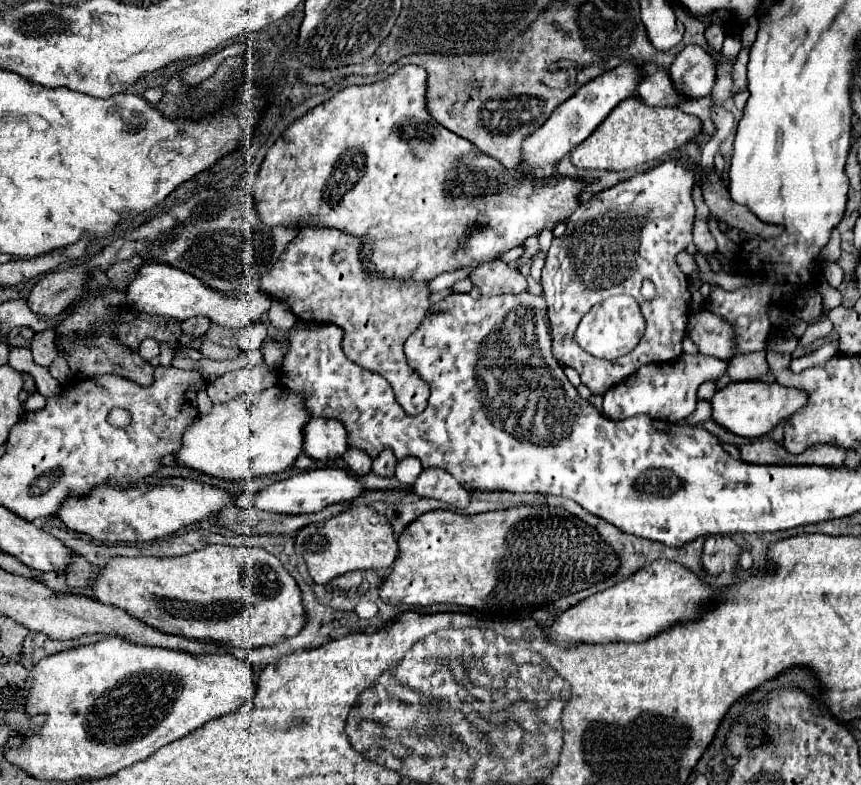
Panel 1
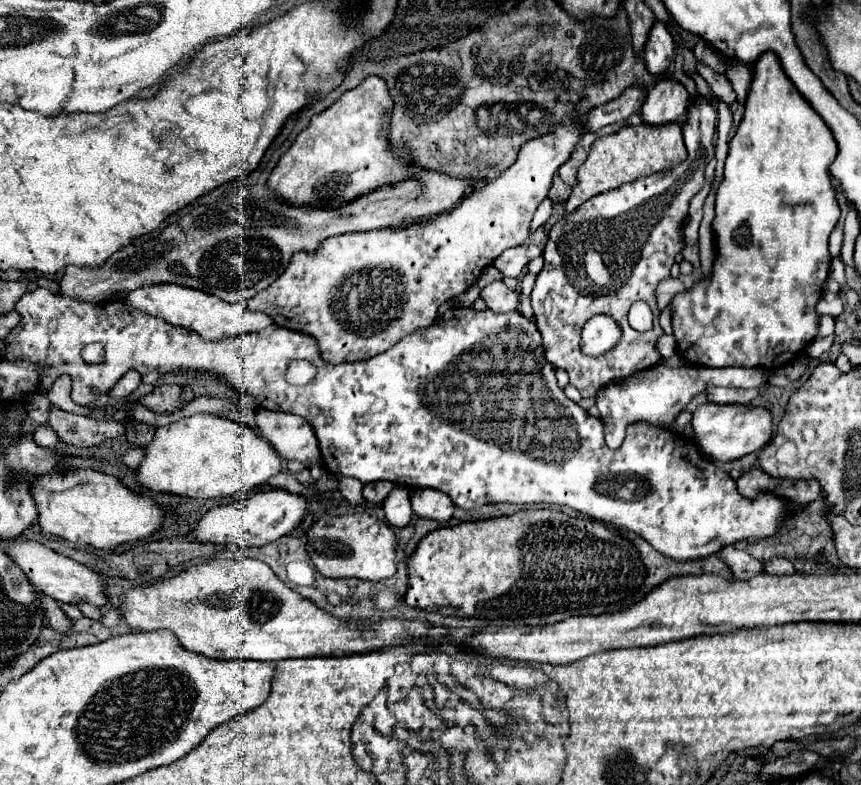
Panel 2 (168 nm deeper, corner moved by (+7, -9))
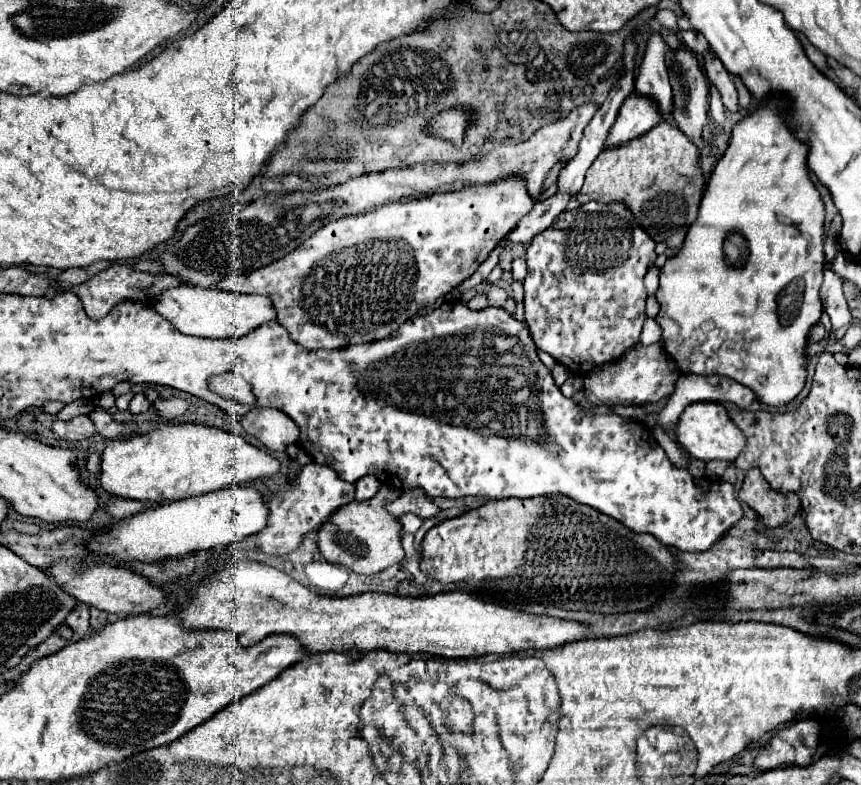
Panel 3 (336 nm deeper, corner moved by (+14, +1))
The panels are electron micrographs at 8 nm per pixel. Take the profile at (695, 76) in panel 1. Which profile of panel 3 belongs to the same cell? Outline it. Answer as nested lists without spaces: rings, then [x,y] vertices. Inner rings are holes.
[[[642,94],[628,96],[610,130],[606,146],[610,148],[638,138],[654,128],[660,120],[660,110],[656,110],[656,102],[652,102],[652,98],[644,98]]]

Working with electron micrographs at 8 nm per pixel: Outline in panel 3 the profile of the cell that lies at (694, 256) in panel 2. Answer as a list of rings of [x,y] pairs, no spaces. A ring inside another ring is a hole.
[[[662,120],[642,138],[634,138],[612,150],[604,148],[588,168],[584,186],[580,188],[580,194],[576,194],[576,200],[580,204],[590,200],[600,200],[604,204],[620,200],[630,206],[640,226],[644,226],[656,242],[680,250],[688,228],[698,216],[702,192],[704,180],[698,168],[698,148],[680,134],[678,126]]]

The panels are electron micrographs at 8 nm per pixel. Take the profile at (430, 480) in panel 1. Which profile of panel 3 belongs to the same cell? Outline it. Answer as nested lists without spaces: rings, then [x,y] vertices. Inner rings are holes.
[[[404,490],[396,500],[386,502],[384,508],[388,508],[388,514],[392,514],[394,518],[404,512],[412,512],[420,518],[432,518],[438,514],[438,506],[422,490]]]

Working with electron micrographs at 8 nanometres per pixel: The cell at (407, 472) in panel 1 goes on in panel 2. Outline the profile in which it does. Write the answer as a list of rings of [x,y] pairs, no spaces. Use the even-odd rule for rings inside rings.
[[[395,486],[391,490],[391,494],[387,496],[387,500],[383,502],[383,510],[385,510],[385,518],[393,528],[405,528],[411,524],[413,518],[413,510],[409,504],[409,488],[403,486]]]

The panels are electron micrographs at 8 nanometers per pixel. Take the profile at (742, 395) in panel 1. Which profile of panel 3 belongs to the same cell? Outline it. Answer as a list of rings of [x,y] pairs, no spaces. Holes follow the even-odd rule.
[[[694,402],[694,404],[690,404],[684,410],[684,414],[680,416],[680,422],[676,428],[676,438],[690,452],[690,456],[700,458],[704,462],[710,462],[710,460],[734,462],[746,446],[744,432],[732,422],[728,408],[718,404],[718,402]]]

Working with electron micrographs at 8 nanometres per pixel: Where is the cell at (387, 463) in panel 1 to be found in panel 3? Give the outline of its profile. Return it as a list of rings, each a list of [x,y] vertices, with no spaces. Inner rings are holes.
[[[364,476],[356,482],[356,500],[368,500],[376,496],[378,490],[380,490],[380,480],[376,480],[374,476]]]

